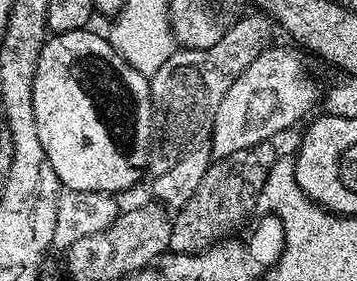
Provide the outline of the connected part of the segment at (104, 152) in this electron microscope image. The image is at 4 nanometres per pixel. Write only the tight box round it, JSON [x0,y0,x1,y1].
[32,29,154,196]

